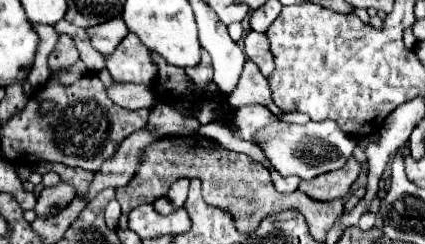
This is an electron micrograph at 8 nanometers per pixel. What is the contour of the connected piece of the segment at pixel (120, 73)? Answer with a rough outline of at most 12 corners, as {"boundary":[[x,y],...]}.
{"boundary":[[133,33],[105,57],[115,81],[151,85],[155,65]]}

